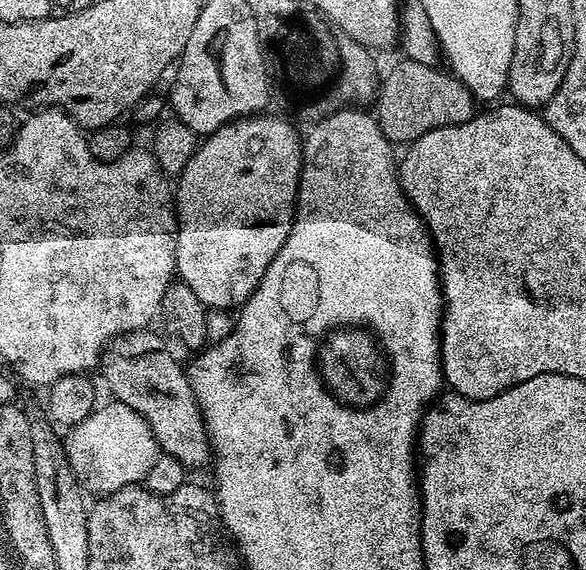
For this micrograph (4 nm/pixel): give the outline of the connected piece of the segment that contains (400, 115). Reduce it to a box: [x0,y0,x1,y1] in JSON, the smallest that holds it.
[374,58,478,146]

